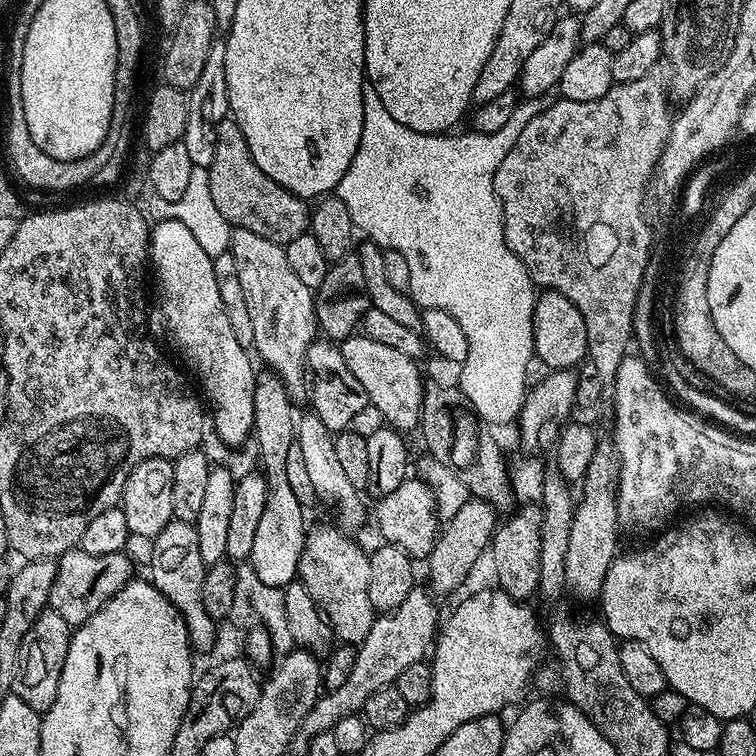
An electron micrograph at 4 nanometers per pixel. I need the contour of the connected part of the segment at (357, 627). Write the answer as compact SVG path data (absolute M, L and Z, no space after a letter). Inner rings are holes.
M316 524L307 529L304 534L304 549L300 559L299 575L304 576L329 576L328 589L322 596L322 611L337 641L353 646L359 646L368 636L374 619L372 603L370 602L370 562L368 561L369 553L363 552L354 541L351 535L345 534L339 527L331 528L328 524Z

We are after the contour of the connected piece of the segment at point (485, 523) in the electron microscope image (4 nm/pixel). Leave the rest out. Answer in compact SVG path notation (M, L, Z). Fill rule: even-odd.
M468 499L462 510L458 510L458 514L443 525L442 531L436 537L432 553L426 557L428 576L432 579L431 591L436 594L454 591L471 574L476 559L483 552L485 555L486 549L492 542L492 533L497 527L498 513L495 508L491 508L484 500Z

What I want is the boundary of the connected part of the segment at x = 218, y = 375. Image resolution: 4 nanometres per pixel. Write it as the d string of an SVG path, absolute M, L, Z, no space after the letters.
M165 218L160 225L150 232L150 264L156 268L156 280L160 283L160 292L164 297L160 300L160 312L164 315L164 324L168 327L168 336L180 347L180 352L196 367L200 380L204 383L203 395L212 399L216 407L216 432L224 444L240 444L249 439L254 422L254 386L258 375L252 369L253 357L249 349L240 345L234 338L234 326L230 326L230 318L222 306L222 294L218 294L218 278L214 278L213 257L202 250L201 244L186 230L180 220Z

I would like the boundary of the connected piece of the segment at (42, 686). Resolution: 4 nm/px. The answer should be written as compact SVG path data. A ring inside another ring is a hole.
M45 610L40 613L34 626L30 626L22 642L12 691L18 698L22 698L22 702L26 702L26 706L34 706L38 713L48 712L58 698L58 682L62 678L62 666L70 650L72 633L73 629L66 622L66 618L62 618L62 614Z

